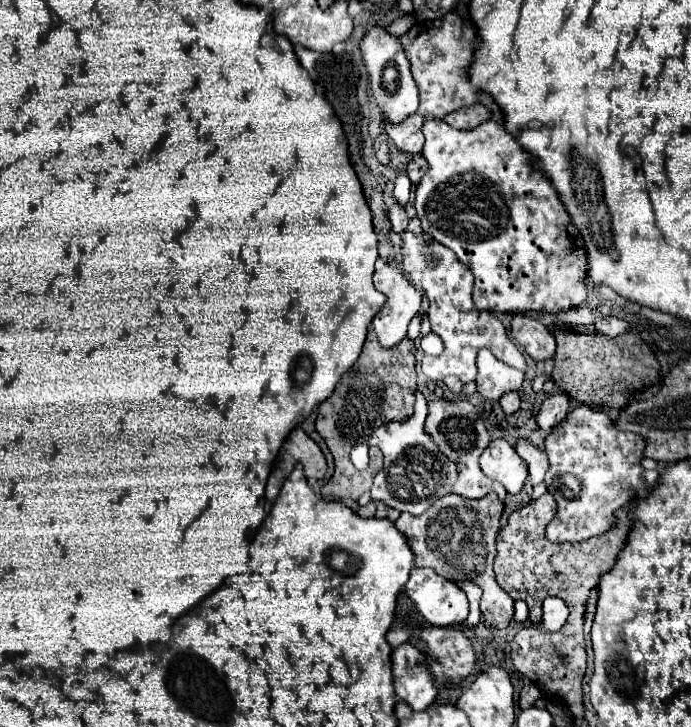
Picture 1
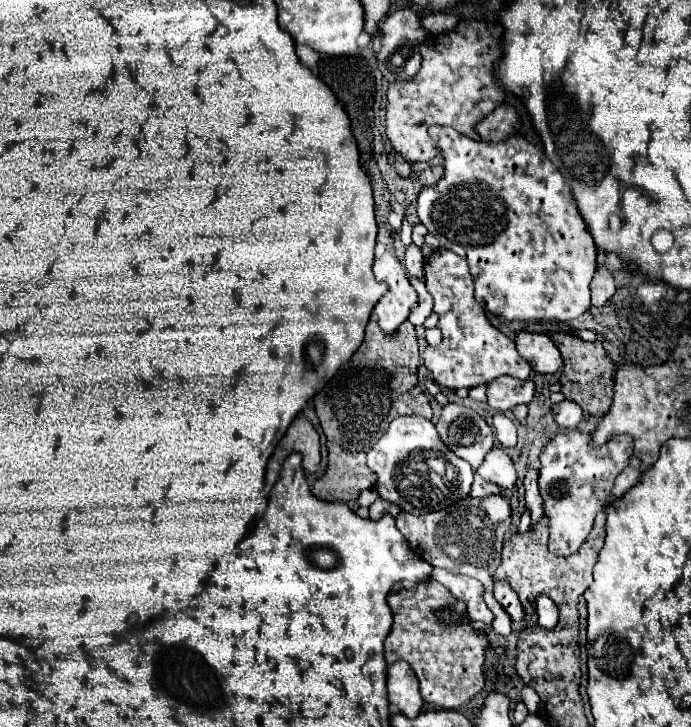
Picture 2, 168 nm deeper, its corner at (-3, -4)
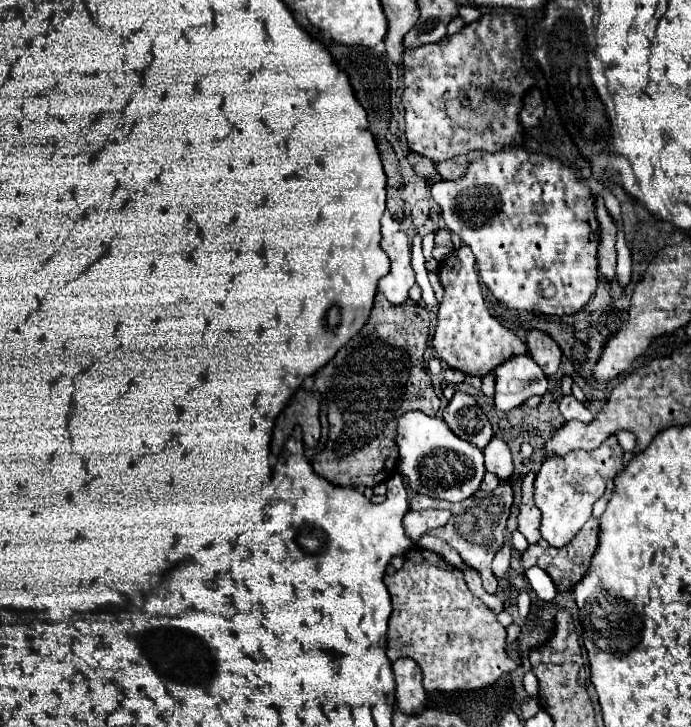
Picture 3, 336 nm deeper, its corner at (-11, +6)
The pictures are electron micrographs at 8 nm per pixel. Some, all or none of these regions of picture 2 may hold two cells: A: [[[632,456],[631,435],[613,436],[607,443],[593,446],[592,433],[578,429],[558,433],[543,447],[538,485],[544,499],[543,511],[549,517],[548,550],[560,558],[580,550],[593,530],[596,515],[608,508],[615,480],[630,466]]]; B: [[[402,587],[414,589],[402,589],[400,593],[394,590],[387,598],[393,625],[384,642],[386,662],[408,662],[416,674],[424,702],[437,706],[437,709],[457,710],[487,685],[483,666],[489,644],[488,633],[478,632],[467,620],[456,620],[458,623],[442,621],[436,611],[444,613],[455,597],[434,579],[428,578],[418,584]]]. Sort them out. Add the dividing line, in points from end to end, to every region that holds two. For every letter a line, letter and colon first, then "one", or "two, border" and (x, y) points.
A: one
B: one

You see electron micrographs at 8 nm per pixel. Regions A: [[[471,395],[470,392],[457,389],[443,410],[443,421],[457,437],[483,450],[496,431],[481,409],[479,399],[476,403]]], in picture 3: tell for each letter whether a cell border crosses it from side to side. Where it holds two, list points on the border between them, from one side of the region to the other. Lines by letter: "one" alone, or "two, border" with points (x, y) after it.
A: one

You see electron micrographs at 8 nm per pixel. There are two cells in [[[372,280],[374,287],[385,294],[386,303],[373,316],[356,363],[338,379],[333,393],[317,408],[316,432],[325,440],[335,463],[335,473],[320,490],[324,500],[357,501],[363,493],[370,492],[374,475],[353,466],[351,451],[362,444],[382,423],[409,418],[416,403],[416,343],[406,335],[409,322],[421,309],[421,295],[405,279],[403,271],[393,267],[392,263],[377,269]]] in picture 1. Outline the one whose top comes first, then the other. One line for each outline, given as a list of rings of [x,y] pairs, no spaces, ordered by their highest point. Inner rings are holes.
[[[393,264],[383,265],[372,276],[373,283],[381,293],[386,296],[386,303],[373,316],[371,328],[376,333],[382,347],[393,347],[405,338],[409,322],[421,309],[421,295],[419,291],[405,279],[403,271],[393,267]]]
[[[370,327],[356,363],[338,379],[333,393],[318,406],[316,432],[325,440],[335,463],[335,473],[320,490],[324,500],[357,501],[363,493],[370,492],[374,475],[357,470],[350,459],[350,453],[382,423],[404,420],[413,414],[418,391],[415,344],[414,340],[405,336],[393,347],[382,347]]]

